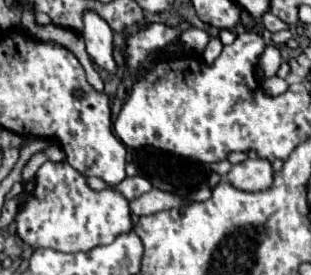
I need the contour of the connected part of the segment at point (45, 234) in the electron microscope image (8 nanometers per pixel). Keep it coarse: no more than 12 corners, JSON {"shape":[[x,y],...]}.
{"shape":[[44,163],[16,215],[32,247],[90,251],[132,229],[128,199]]}

